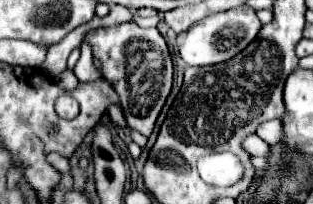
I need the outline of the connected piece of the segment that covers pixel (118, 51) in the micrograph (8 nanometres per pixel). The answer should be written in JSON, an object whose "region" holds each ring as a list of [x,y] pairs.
{"region":[[[129,21],[115,27],[91,31],[85,37],[85,41],[91,43],[93,55],[97,55],[103,61],[103,77],[117,91],[129,129],[149,137],[165,105],[165,99],[171,93],[173,81],[171,55],[159,29],[143,29],[137,23]]]}

